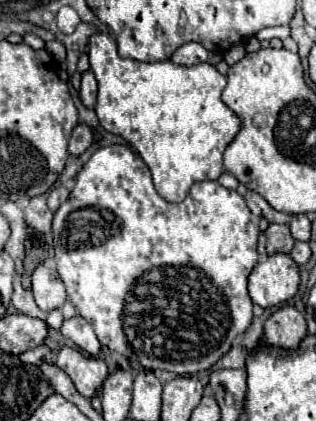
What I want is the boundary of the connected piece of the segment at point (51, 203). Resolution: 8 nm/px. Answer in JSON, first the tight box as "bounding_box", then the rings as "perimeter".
{"bounding_box":[48,185,68,211],"perimeter":[[[62,185],[56,187],[56,189],[52,189],[50,195],[48,195],[48,209],[56,211],[66,199],[68,199],[68,189],[64,189]]]}

